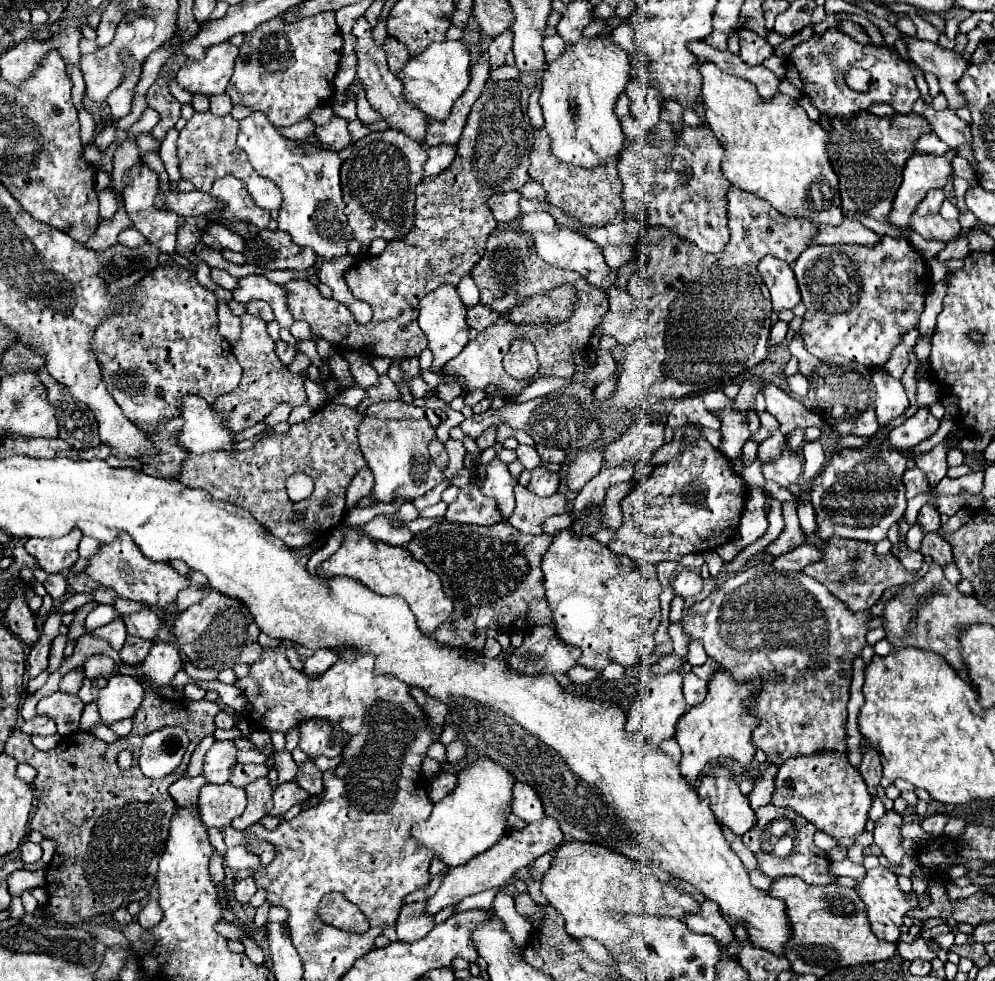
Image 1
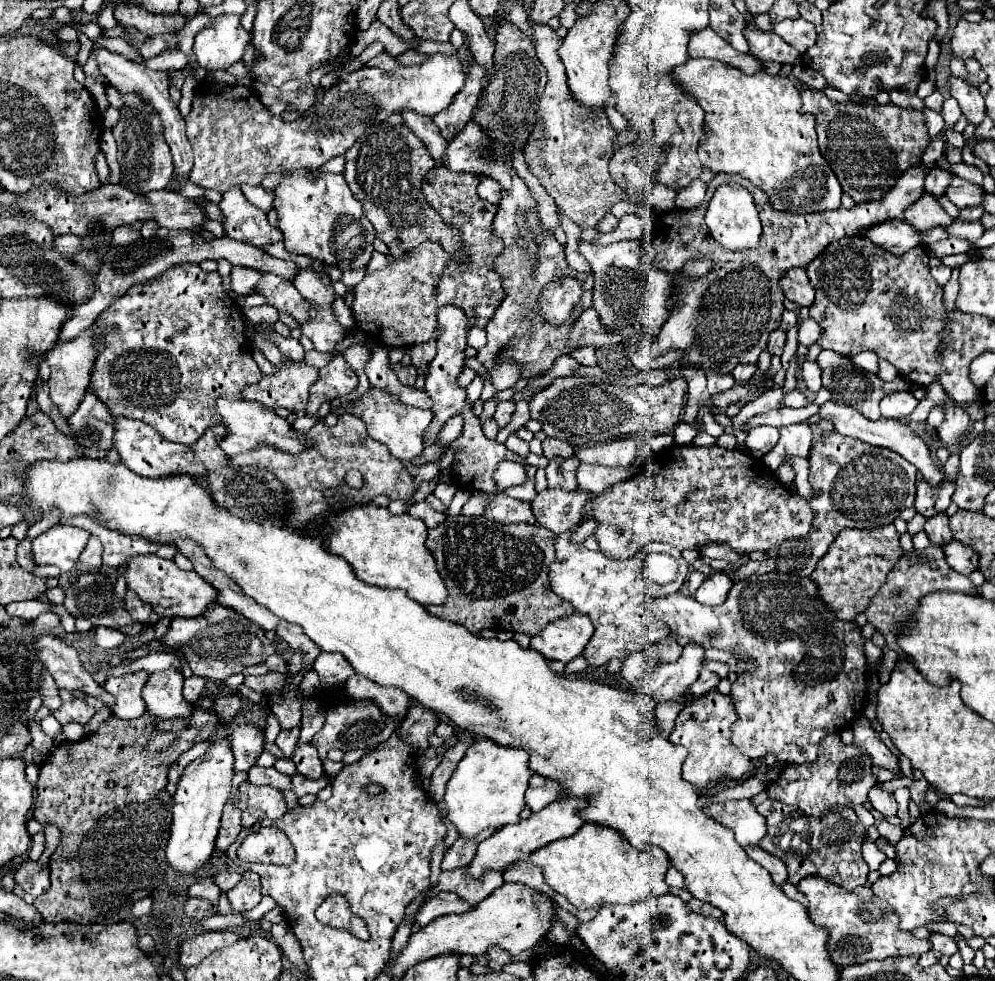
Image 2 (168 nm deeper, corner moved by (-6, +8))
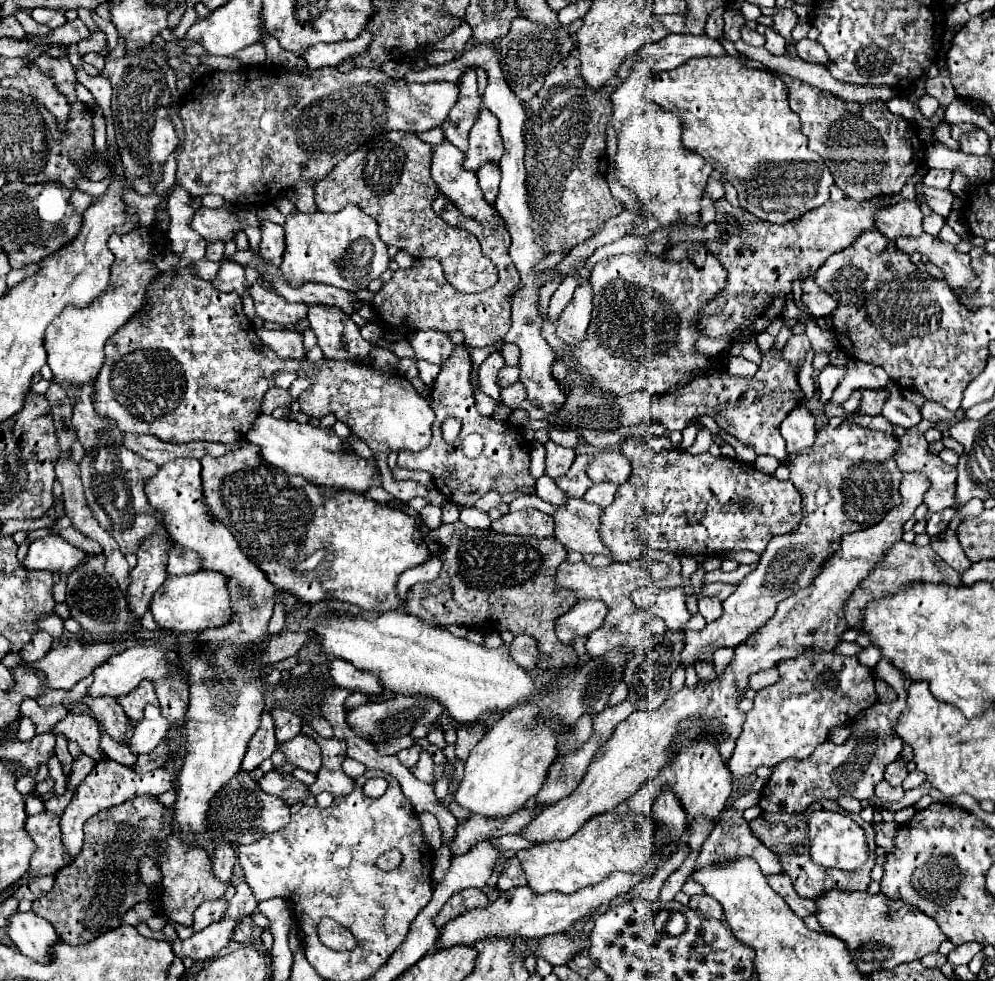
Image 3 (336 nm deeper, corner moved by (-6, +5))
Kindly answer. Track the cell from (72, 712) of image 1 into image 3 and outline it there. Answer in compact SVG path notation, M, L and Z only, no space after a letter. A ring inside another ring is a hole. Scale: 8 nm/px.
M68 713L66 719L56 723L54 733L66 737L68 741L78 743L84 755L92 757L94 761L100 761L106 757L100 747L100 725L94 717L86 713Z

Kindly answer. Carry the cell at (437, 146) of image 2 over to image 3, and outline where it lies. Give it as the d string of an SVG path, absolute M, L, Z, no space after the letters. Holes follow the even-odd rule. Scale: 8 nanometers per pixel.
M446 141L442 145L434 145L432 179L440 187L440 193L444 193L456 205L458 211L462 211L470 219L478 219L478 223L486 225L488 229L506 227L506 221L502 221L502 217L498 217L498 211L484 199L484 193L482 193L482 189L478 185L476 173L470 173L468 169L462 169L462 161L464 161L464 153L460 149L456 149L452 143Z

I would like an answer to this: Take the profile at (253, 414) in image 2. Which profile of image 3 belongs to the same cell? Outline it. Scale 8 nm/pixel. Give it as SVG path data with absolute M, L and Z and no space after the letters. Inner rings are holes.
M260 415L246 439L262 449L266 463L284 469L290 475L300 475L312 485L324 485L334 489L352 489L358 493L368 493L370 487L382 485L378 467L360 457L356 451L344 447L344 441L332 431L322 427L312 427L310 423L296 423L290 419L274 419L272 415Z

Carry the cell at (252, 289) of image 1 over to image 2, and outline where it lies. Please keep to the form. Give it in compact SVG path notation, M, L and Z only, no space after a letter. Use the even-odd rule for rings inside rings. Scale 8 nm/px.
M234 266L230 276L232 276L230 290L238 296L250 296L250 294L254 294L254 286L262 278L262 272L260 270L246 270L242 266Z

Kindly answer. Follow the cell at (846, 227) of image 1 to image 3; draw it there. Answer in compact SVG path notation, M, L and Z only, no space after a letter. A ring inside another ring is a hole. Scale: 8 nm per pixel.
M924 233L920 237L900 237L896 239L896 245L904 253L920 251L932 259L932 263L944 271L944 279L952 291L974 293L974 289L978 289L978 277L974 277L974 271L970 267L970 255L958 253L952 243L942 243L940 239Z

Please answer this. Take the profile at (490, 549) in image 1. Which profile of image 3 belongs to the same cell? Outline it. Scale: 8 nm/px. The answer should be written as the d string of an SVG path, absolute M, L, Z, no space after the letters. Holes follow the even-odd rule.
M462 521L452 525L440 525L436 543L444 545L440 555L442 571L431 582L418 583L407 593L406 609L410 615L422 619L426 625L462 625L474 629L494 629L498 633L512 631L514 635L530 635L540 645L540 669L564 669L578 663L576 653L566 653L568 647L558 641L554 635L556 619L568 613L578 601L574 593L556 585L556 571L562 561L568 559L566 547L556 539L538 539L538 537L520 537L520 535L502 535L490 533L486 529L470 529Z

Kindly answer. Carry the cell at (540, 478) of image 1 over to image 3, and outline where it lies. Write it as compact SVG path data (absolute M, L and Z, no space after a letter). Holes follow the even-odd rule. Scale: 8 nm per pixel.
M578 455L570 467L570 471L564 477L556 479L556 485L570 497L584 497L584 493L592 487L590 477L586 475L586 469L590 465L590 455Z

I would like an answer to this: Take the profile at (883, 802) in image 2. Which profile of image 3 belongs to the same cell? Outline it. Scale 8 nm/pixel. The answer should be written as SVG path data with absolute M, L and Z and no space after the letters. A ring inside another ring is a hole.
M888 781L878 783L874 791L876 791L876 797L880 797L884 803L898 801L898 799L902 799L902 795L904 795L904 789L902 789L902 787L892 787Z

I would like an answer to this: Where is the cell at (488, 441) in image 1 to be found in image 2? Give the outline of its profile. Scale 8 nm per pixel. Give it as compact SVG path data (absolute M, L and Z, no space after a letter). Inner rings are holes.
M506 400L506 402L498 402L498 408L496 408L496 414L494 414L494 420L498 422L498 428L504 428L510 418L514 414L514 402L512 400Z

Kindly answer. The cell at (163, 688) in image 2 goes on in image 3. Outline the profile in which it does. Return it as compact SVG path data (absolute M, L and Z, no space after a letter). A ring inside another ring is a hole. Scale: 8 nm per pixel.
M148 705L142 723L134 727L134 735L126 745L134 755L144 755L154 751L166 733L168 733L168 721L160 715L160 707Z

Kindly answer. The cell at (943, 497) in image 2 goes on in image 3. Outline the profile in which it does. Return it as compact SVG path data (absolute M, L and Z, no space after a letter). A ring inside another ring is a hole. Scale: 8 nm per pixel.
M944 509L942 513L932 513L932 511L928 511L928 513L926 513L926 523L928 523L926 533L928 533L930 537L936 537L936 535L944 533L954 517L956 517L956 509Z

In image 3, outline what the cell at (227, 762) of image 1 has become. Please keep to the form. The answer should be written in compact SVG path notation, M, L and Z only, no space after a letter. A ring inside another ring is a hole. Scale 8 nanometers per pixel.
M270 713L262 715L260 729L254 733L254 737L248 743L248 751L242 761L244 771L254 771L264 759L268 759L276 751L276 737L274 737L274 723Z

